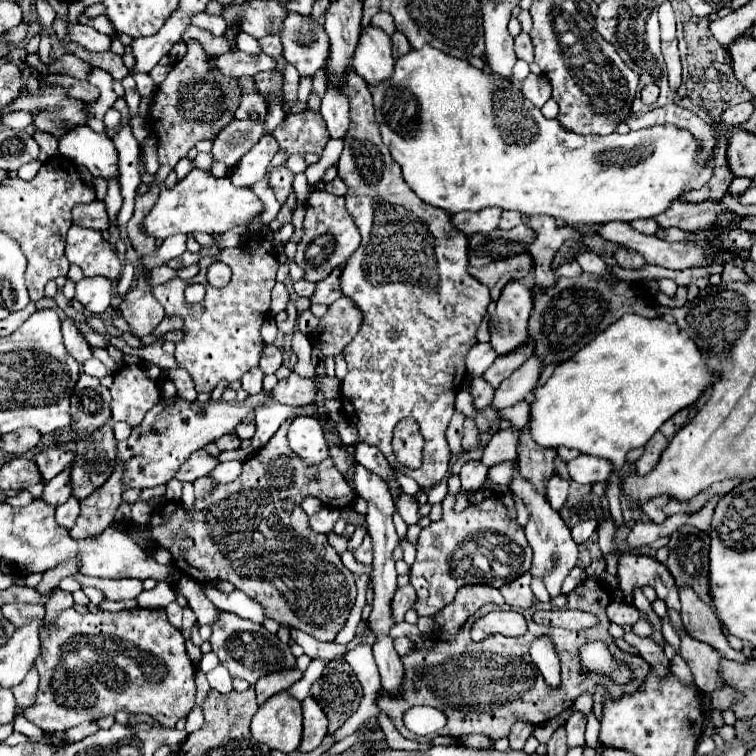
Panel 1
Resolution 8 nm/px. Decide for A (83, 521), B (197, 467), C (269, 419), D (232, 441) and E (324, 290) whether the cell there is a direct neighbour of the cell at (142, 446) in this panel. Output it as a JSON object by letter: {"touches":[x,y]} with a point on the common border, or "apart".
{"A":{"touches":[123,471]},"B":{"touches":[184,460]},"C":{"touches":[265,406]},"D":{"touches":[221,435]},"E":"apart"}

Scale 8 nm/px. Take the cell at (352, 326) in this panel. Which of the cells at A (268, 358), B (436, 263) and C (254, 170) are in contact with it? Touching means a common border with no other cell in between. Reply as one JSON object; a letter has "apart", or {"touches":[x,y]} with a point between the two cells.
{"A":"apart","B":{"touches":[362,320]},"C":"apart"}

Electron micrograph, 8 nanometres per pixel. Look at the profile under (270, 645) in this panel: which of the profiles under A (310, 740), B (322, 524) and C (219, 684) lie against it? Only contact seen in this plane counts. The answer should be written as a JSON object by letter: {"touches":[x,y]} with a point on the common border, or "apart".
{"A":"apart","B":"apart","C":{"touches":[227,670]}}

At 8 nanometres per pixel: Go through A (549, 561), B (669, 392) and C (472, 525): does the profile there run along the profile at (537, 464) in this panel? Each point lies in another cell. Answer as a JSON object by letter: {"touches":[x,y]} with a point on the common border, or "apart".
{"A":{"touches":[533,487]},"B":{"touches":[536,442]},"C":"apart"}

